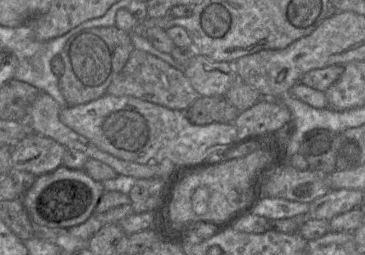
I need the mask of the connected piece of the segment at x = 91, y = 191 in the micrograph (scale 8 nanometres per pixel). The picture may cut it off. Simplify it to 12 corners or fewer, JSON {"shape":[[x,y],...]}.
{"shape":[[62,165],[21,201],[35,226],[70,228],[94,213],[103,183]]}

